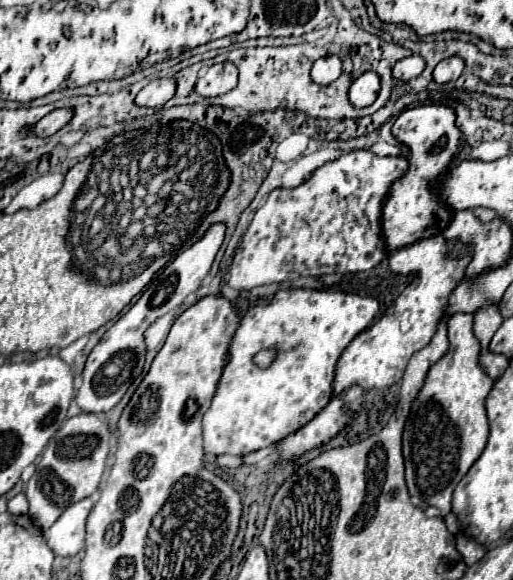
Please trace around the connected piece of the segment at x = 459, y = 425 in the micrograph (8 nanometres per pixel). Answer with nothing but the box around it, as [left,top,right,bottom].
[404,313,494,517]

